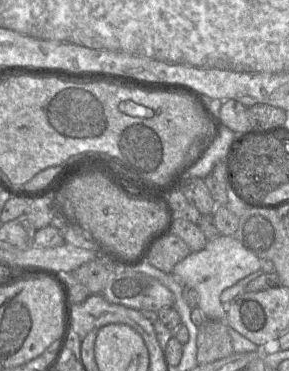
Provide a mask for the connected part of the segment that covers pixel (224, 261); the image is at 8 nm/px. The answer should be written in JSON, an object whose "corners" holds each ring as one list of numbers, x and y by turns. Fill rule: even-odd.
{"corners":[[219,235,209,239,202,250,190,252,174,266,171,274,182,286,190,286,198,292,197,307,206,319,225,320,226,304,220,299,221,293,259,269,260,258,245,248,235,236]]}

